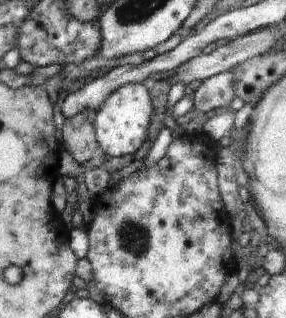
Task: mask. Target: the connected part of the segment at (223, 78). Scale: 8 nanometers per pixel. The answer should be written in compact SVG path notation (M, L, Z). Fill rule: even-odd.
M222 71L202 81L200 87L195 90L193 106L208 112L220 106L230 106L234 98L234 74Z

